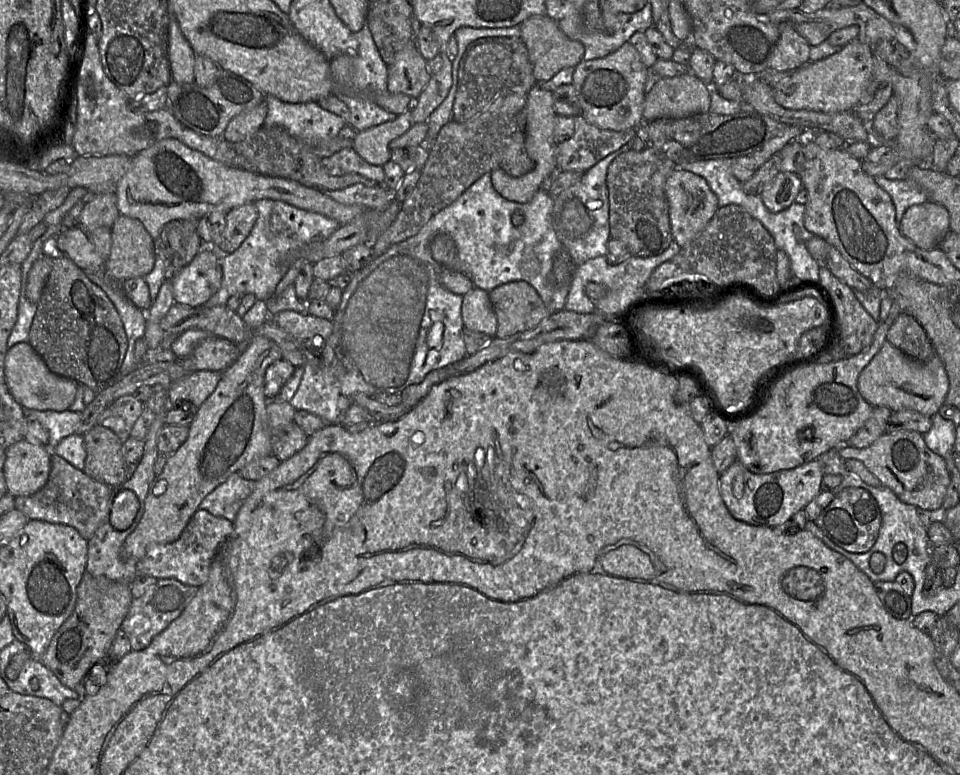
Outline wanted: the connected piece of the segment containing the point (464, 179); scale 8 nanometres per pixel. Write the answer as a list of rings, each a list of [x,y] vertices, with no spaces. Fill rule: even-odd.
[[[502,91],[488,108],[474,119],[445,124],[434,139],[420,178],[393,223],[371,245],[372,258],[384,254],[392,245],[415,236],[439,211],[452,204],[477,179],[494,169],[519,177],[533,168],[525,149],[527,94]]]

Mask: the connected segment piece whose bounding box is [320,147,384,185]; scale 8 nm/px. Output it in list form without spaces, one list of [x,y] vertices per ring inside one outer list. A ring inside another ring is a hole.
[[[352,147],[344,148],[329,157],[321,158],[320,162],[331,176],[355,173],[378,183],[378,185],[384,181],[383,167],[365,162]]]

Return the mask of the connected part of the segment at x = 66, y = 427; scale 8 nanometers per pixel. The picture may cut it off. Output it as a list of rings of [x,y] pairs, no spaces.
[[[24,409],[24,414],[27,418],[35,418],[38,420],[48,431],[48,449],[54,449],[62,439],[75,434],[82,412]]]

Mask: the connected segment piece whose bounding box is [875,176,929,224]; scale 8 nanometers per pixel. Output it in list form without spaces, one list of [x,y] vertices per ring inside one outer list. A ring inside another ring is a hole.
[[[880,176],[875,177],[875,182],[891,196],[898,224],[909,207],[924,203],[929,199],[928,195],[909,179],[895,180]]]

